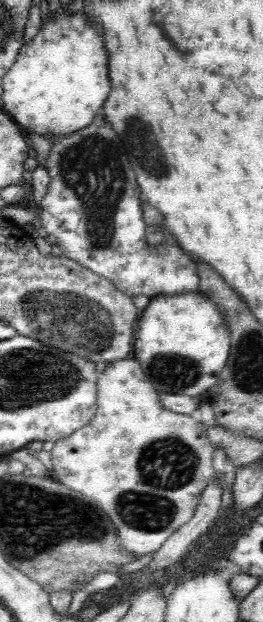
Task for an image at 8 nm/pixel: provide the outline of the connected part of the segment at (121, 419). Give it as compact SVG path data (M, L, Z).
M134 358L116 359L99 373L95 416L84 427L56 441L50 452L54 481L94 498L117 527L122 549L140 556L157 551L174 531L190 521L206 483L215 473L207 427L197 414L168 411Z

